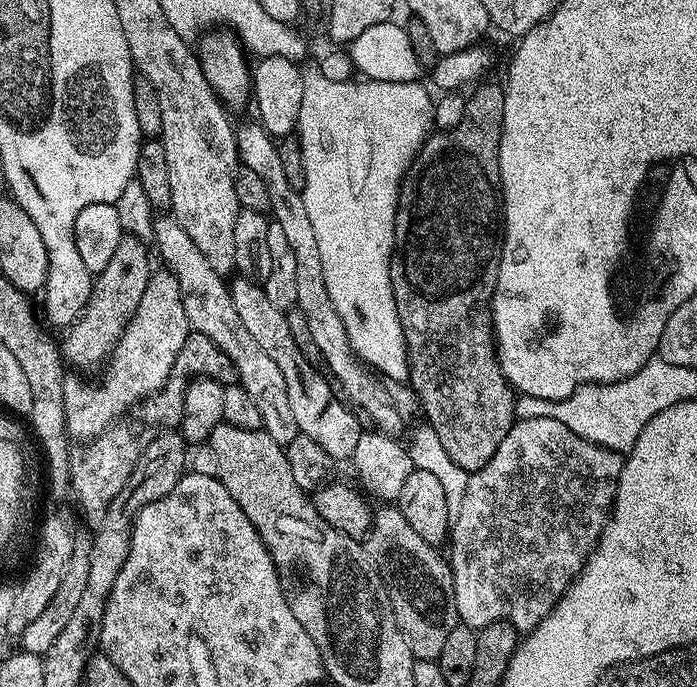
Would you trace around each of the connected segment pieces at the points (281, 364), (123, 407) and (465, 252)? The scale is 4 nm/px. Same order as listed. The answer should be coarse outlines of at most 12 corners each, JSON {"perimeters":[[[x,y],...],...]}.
{"perimeters":[[[236,278],[234,310],[286,378],[297,429],[333,461],[362,431],[300,353],[285,309]],[[153,271],[100,388],[64,384],[69,437],[95,440],[159,392],[190,325]],[[503,87],[400,184],[390,286],[408,380],[469,474],[517,393],[488,313]]]}

